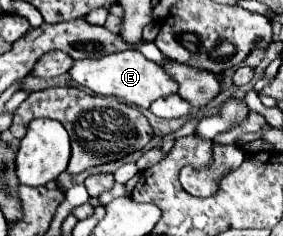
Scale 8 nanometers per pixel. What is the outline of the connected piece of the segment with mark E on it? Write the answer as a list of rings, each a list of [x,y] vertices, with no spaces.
[[[126,50],[116,52],[110,56],[102,56],[98,60],[80,60],[74,62],[74,68],[70,70],[72,80],[82,84],[84,88],[96,92],[98,96],[112,96],[120,98],[132,106],[138,108],[150,108],[154,100],[158,100],[164,94],[176,94],[178,82],[158,64],[144,58],[138,50]]]

